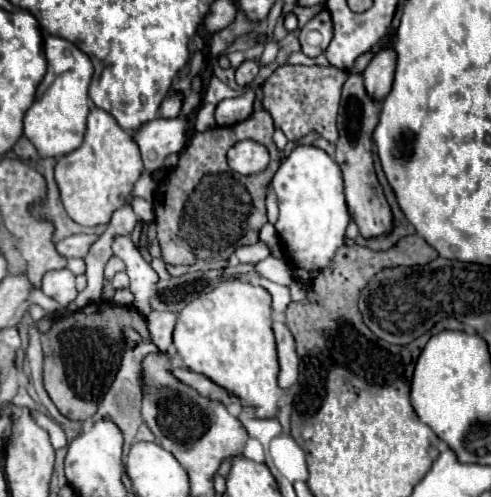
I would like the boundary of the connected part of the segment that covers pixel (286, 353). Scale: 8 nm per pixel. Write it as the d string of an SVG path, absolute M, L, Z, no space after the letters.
M274 322L274 334L276 334L276 346L278 346L278 362L280 362L280 386L288 390L292 384L296 384L300 377L300 358L296 356L296 344L294 336L288 330L286 324Z

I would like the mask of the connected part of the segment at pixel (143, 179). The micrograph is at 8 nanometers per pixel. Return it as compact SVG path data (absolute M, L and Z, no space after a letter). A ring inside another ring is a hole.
M143 172L137 182L134 184L132 196L140 196L150 202L154 201L155 187L150 175Z

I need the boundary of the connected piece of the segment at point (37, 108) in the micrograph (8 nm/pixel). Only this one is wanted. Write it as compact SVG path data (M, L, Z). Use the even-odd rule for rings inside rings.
M60 36L44 38L44 54L48 60L48 72L38 86L36 100L24 116L24 136L36 146L42 158L60 158L74 152L86 132L88 116L88 86L94 74L90 58L72 42Z

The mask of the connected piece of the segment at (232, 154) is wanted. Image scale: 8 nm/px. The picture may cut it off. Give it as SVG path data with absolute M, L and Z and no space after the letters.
M252 140L240 141L232 146L227 159L230 168L244 176L260 174L270 164L270 154L266 148Z

